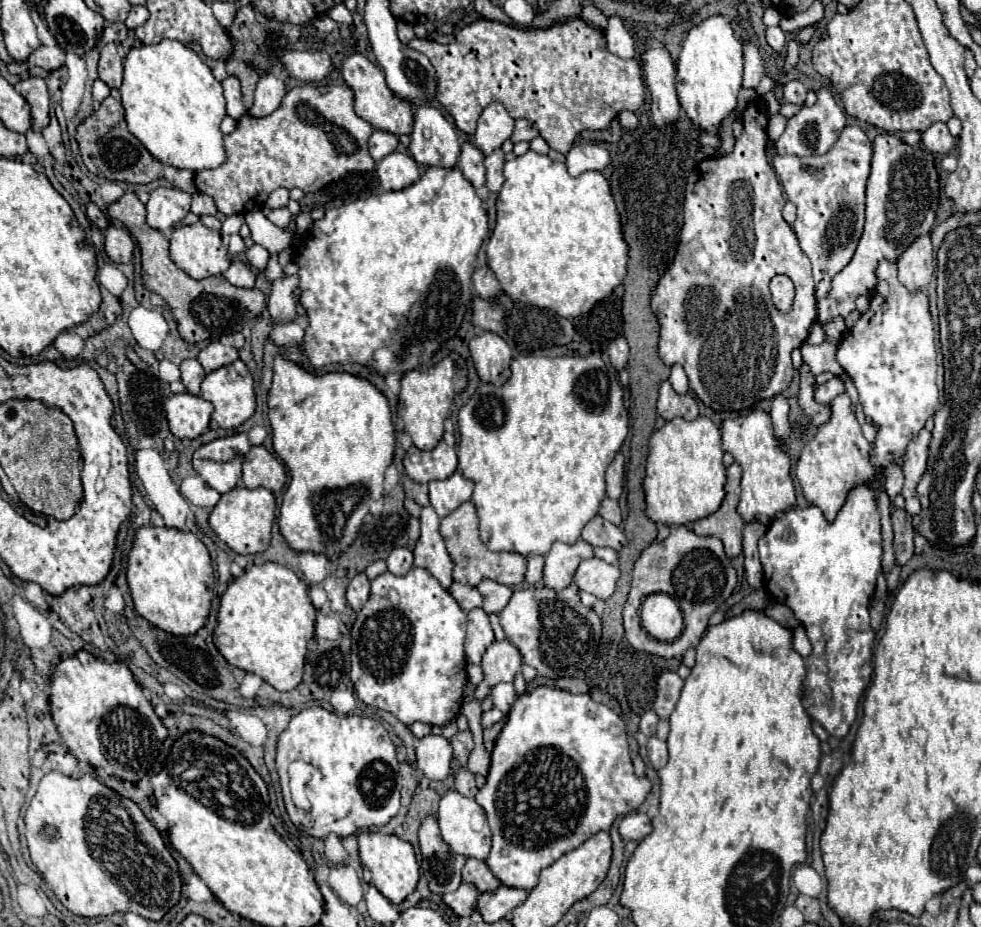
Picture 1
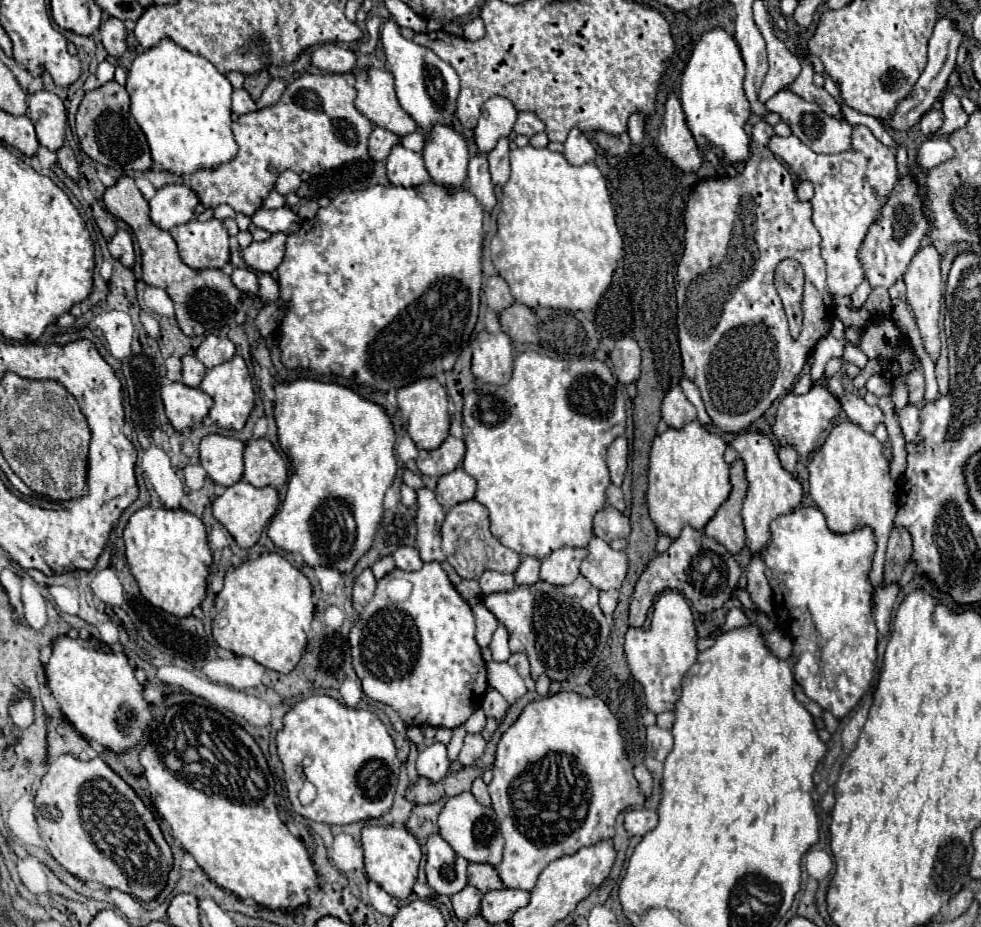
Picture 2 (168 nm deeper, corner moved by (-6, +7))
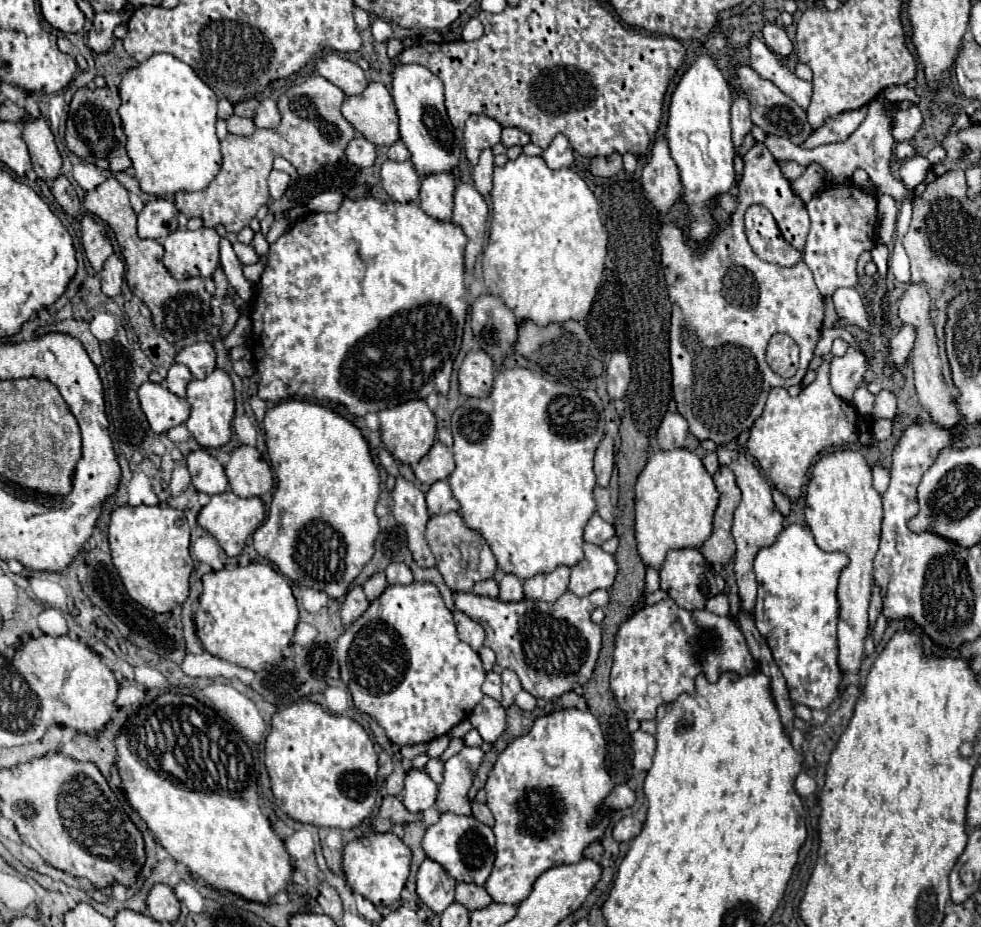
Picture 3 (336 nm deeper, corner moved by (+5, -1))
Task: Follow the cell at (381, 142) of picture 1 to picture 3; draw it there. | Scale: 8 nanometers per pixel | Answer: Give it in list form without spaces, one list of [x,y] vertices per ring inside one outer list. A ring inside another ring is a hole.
[[[358,134],[346,148],[346,160],[358,168],[368,168],[376,160],[376,146]]]

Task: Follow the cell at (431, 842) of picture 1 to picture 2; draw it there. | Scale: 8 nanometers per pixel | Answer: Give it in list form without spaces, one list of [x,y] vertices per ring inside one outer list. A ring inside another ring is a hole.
[[[433,834],[427,840],[427,882],[441,896],[453,896],[467,886],[467,860],[459,858],[453,848]]]

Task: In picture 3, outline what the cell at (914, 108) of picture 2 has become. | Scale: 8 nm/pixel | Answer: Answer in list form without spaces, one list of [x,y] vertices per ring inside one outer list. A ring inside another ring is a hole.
[[[878,96],[870,102],[870,108],[868,108],[868,114],[864,118],[864,122],[858,126],[858,130],[846,140],[846,142],[838,142],[838,144],[826,144],[826,146],[818,146],[818,148],[802,148],[802,146],[796,146],[792,144],[790,140],[786,138],[780,138],[780,136],[766,136],[764,144],[768,146],[768,150],[772,152],[772,156],[776,160],[794,160],[802,166],[808,166],[808,164],[820,164],[828,178],[830,180],[836,180],[836,182],[844,182],[848,184],[850,178],[852,178],[852,172],[854,168],[862,168],[868,172],[870,180],[876,184],[878,192],[880,194],[890,194],[892,198],[896,198],[896,202],[902,202],[904,196],[906,196],[906,188],[900,180],[894,180],[892,174],[890,174],[890,156],[892,156],[892,150],[894,150],[894,136],[892,136],[892,126],[894,126],[894,114],[890,114],[890,108],[894,110],[908,110],[914,106],[914,102],[910,100],[900,100],[900,102],[890,102],[886,96]]]

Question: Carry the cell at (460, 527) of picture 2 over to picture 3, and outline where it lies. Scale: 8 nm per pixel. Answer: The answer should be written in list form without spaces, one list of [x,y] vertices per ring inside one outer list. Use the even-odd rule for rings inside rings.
[[[458,512],[432,516],[426,524],[426,540],[436,558],[436,568],[452,592],[472,592],[476,582],[492,578],[498,568],[496,556],[488,548],[486,540],[476,530],[470,530]]]

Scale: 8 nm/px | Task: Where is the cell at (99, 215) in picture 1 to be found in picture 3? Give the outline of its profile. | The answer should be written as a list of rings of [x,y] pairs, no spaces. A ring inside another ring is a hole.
[[[86,214],[80,220],[80,230],[82,230],[82,244],[86,250],[86,258],[90,260],[92,268],[100,272],[106,256],[112,254],[112,244],[106,234],[106,226],[100,224],[94,216]]]

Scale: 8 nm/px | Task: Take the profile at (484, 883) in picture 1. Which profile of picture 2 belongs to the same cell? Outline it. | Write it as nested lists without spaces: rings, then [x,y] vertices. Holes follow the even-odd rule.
[[[469,864],[467,876],[469,876],[469,884],[479,888],[483,894],[489,890],[501,890],[503,888],[503,882],[501,882],[497,870],[489,864]]]

